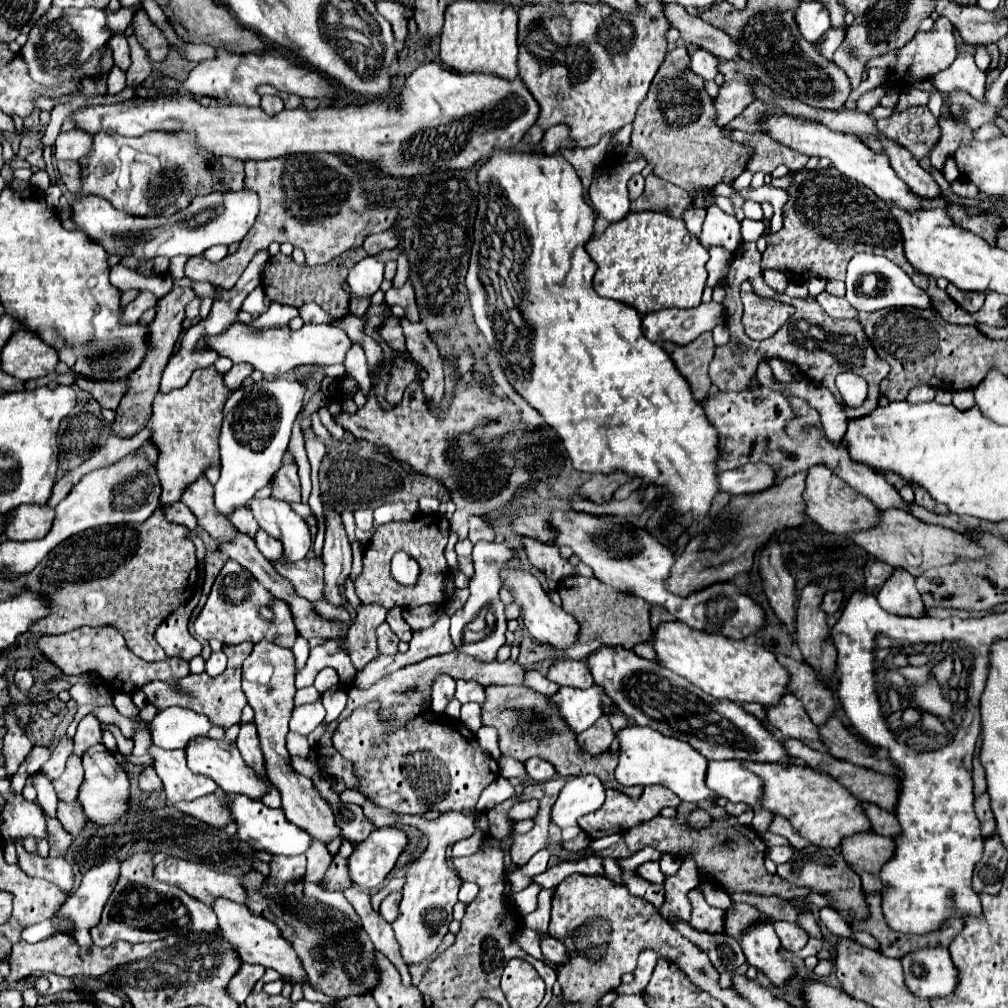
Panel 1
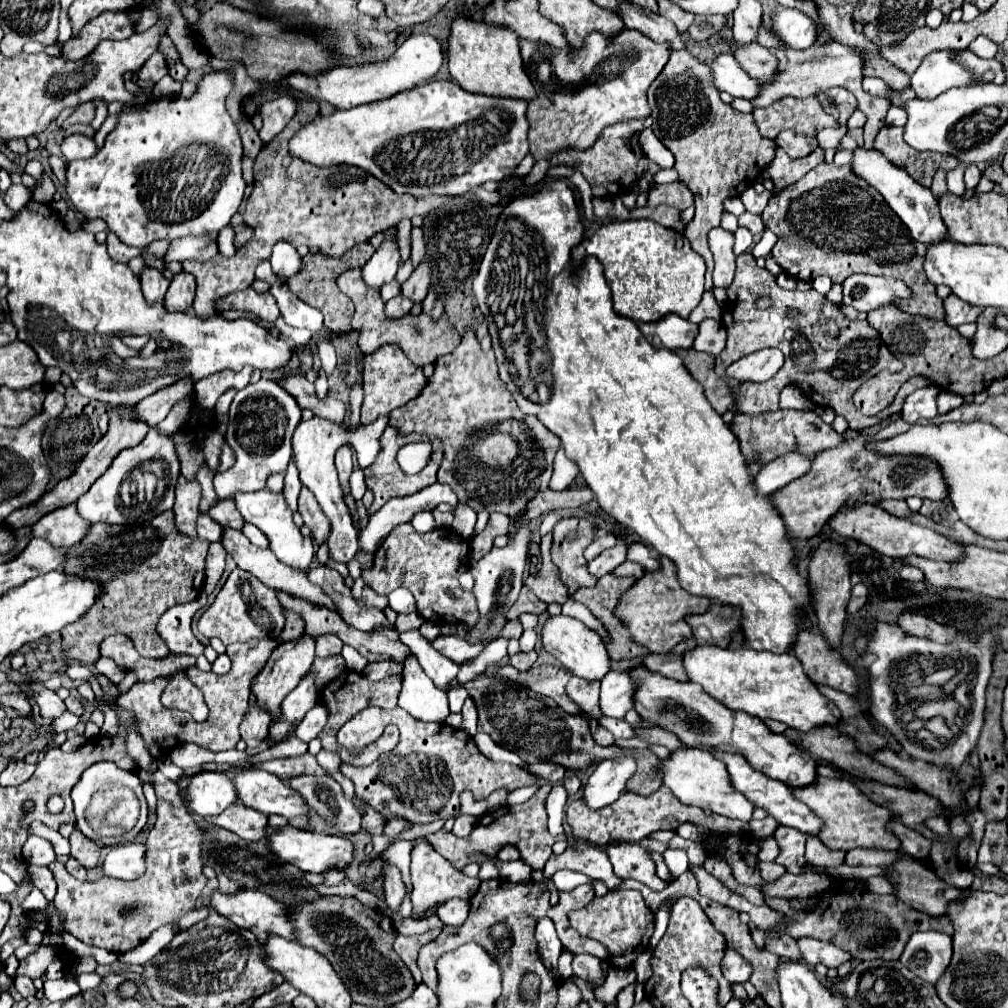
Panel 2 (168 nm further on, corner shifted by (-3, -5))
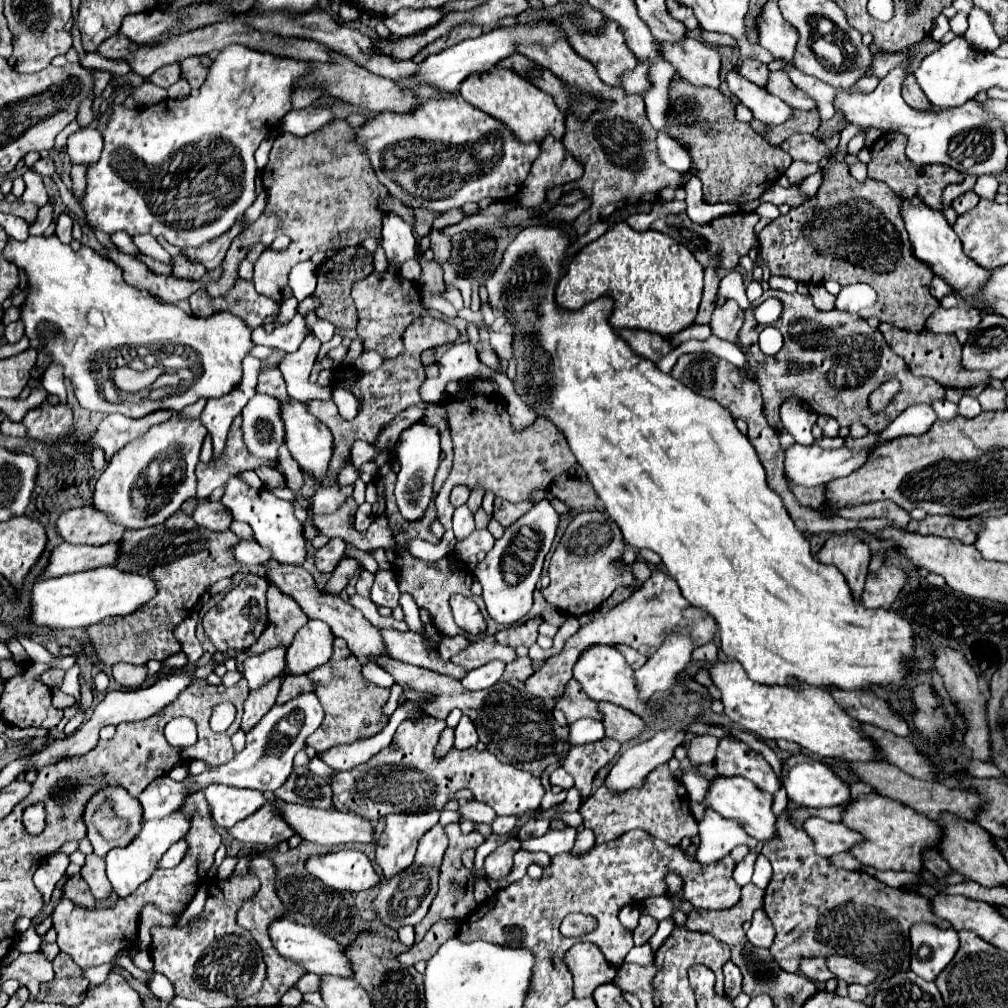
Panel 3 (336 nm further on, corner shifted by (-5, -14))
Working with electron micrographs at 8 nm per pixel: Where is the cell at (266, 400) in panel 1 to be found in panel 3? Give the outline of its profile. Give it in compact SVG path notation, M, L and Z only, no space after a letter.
M255 394L241 410L243 442L249 454L277 464L277 452L285 444L281 402L269 394Z

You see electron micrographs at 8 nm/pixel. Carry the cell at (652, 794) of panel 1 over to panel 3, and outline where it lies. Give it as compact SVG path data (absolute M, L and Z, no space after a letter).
M667 764L655 768L655 772L649 774L645 786L637 792L625 792L625 796L609 796L609 792L605 792L603 786L597 788L597 792L593 792L589 798L583 800L579 812L583 816L583 826L593 830L595 842L609 842L629 830L641 828L653 838L677 846L683 838L693 838L699 828L697 820L689 812L687 790L683 784L677 784L669 776Z

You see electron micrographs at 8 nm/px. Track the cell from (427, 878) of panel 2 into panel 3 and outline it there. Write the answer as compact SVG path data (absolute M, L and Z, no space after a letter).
M441 824L433 826L421 840L419 840L419 848L415 854L415 866L435 866L439 868L443 862L443 854L447 848L447 836L443 834Z

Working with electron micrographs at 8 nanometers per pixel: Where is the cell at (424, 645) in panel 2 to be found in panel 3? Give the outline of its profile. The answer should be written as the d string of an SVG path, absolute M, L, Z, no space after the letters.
M403 594L401 600L399 600L399 604L401 604L401 608L403 608L405 624L409 626L409 630L415 632L415 634L419 634L419 636L423 638L423 642L429 644L431 650L435 650L437 646L435 646L435 642L433 642L431 638L427 638L427 634L425 634L425 624L423 624L421 618L419 618L419 608L417 608L417 604L413 602L413 598L411 598L409 594Z

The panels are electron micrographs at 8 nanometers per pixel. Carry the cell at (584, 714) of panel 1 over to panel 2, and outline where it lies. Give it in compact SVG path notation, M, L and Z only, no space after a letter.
M615 667L601 681L601 711L607 717L623 719L629 709L633 709L633 695L637 683L629 677L627 669Z

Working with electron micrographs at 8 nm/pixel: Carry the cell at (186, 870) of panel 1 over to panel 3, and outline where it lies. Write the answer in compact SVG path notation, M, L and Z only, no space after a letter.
M277 918L277 920L273 920L269 924L269 938L273 942L273 948L277 948L277 952L285 960L291 960L291 962L299 964L307 972L313 972L313 974L337 974L337 976L351 978L351 964L349 964L349 960L345 960L343 946L339 942L335 942L333 938L321 934L319 930L311 928L311 926L297 924L297 922L289 920L289 918Z

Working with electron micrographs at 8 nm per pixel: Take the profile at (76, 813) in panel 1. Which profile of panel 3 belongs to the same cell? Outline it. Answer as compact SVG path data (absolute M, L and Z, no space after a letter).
M89 854L85 858L83 868L81 868L81 876L89 884L95 900L103 900L111 894L111 884L109 884L107 874L105 874L105 860L103 858Z

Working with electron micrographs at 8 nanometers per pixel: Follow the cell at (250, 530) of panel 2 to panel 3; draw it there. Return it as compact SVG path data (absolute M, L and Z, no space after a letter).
M233 522L233 524L231 524L231 532L235 532L241 540L255 540L255 538L253 538L253 530L251 530L249 524L245 524L245 522Z

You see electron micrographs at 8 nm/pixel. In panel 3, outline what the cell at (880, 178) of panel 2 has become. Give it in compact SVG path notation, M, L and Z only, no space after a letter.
M911 196L911 198L901 198L901 216L903 216L905 228L909 232L909 240L913 244L915 256L921 262L929 264L929 268L937 276L951 282L953 288L959 290L963 296L979 298L979 292L983 288L983 280L987 278L989 272L985 268L981 268L979 264L975 264L973 260L969 260L969 256L965 256L965 252L961 248L961 240L953 232L953 228L947 224L943 212L925 206L919 196Z

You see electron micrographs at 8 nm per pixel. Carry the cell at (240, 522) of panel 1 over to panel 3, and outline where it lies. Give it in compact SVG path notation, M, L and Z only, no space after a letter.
M201 500L197 506L197 512L193 512L193 520L203 526L209 528L213 532L223 532L229 530L233 516L229 512L227 506L223 506L221 502L211 502L211 500Z

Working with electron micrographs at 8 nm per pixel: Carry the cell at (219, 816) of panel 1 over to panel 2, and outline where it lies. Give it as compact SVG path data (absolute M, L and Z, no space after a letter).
M243 803L231 805L227 811L223 811L217 817L207 817L209 823L233 831L241 839L247 841L261 841L265 839L265 827L267 827L267 815L259 813Z

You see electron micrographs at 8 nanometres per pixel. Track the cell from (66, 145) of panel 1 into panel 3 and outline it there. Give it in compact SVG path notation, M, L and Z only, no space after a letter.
M87 126L75 134L69 136L65 154L69 156L71 164L87 164L87 162L97 162L101 156L103 148L103 138L97 132L97 128Z

